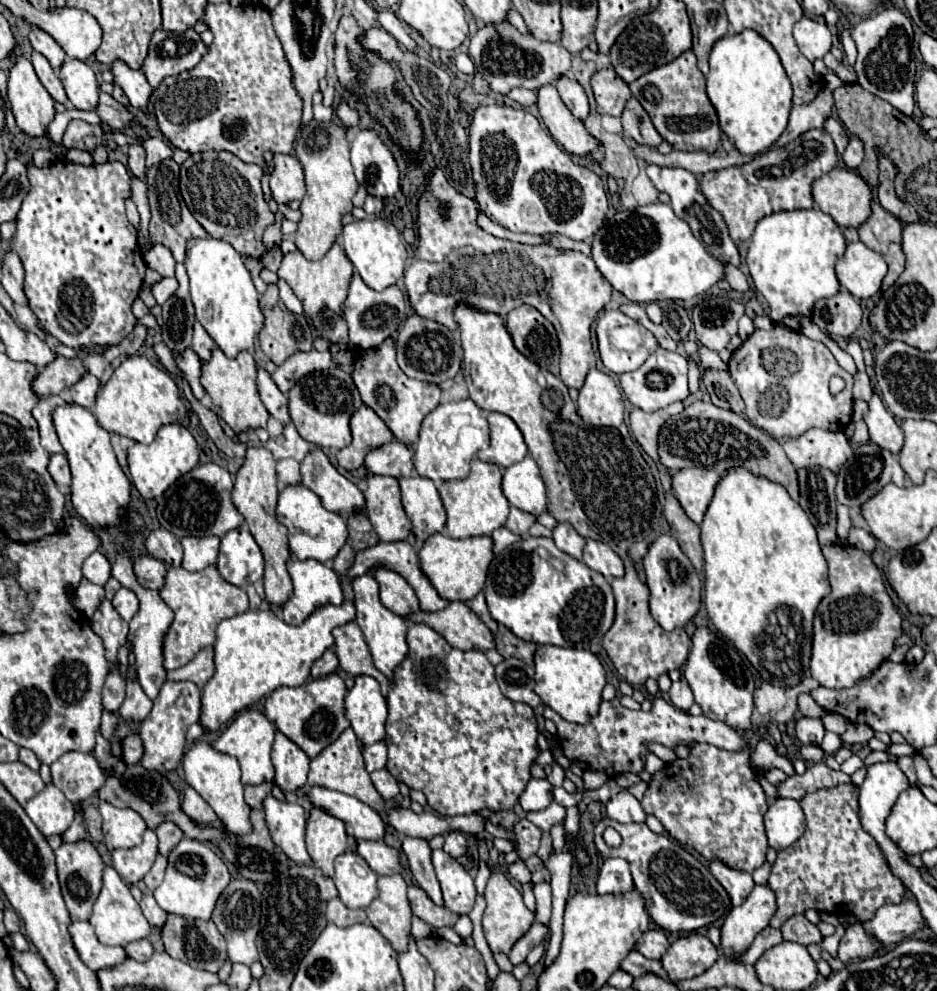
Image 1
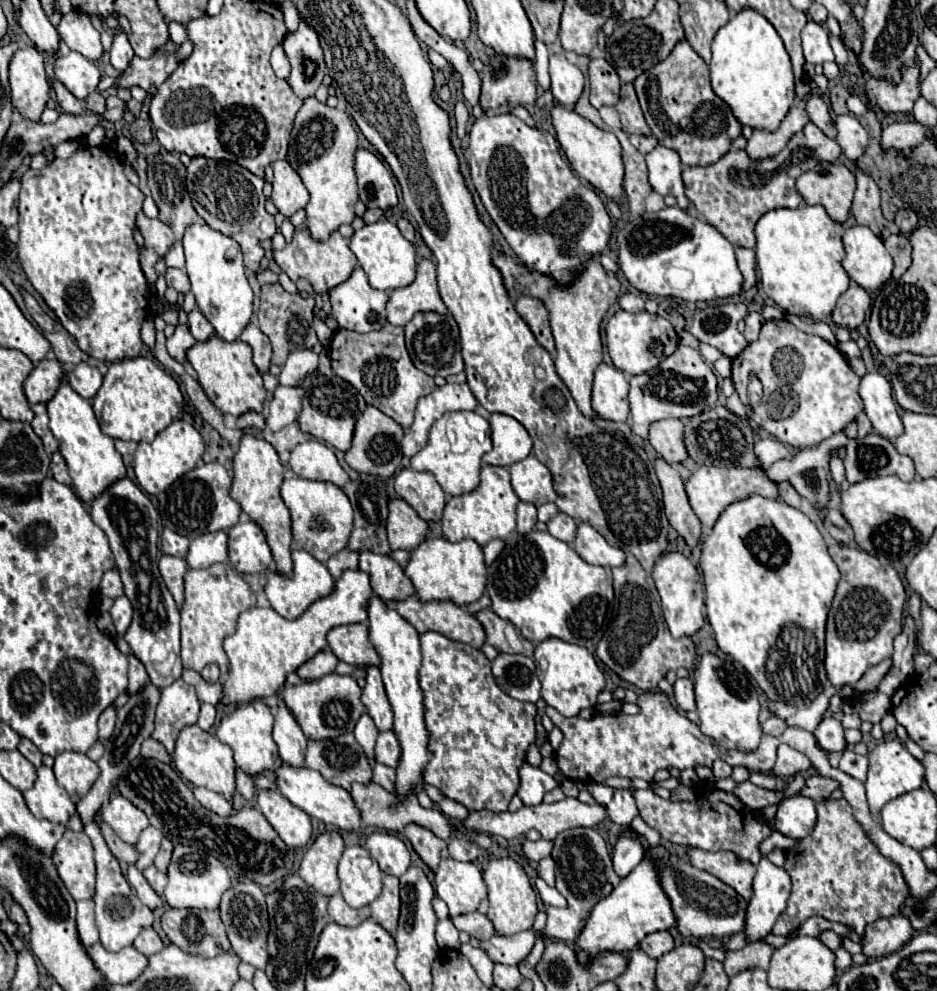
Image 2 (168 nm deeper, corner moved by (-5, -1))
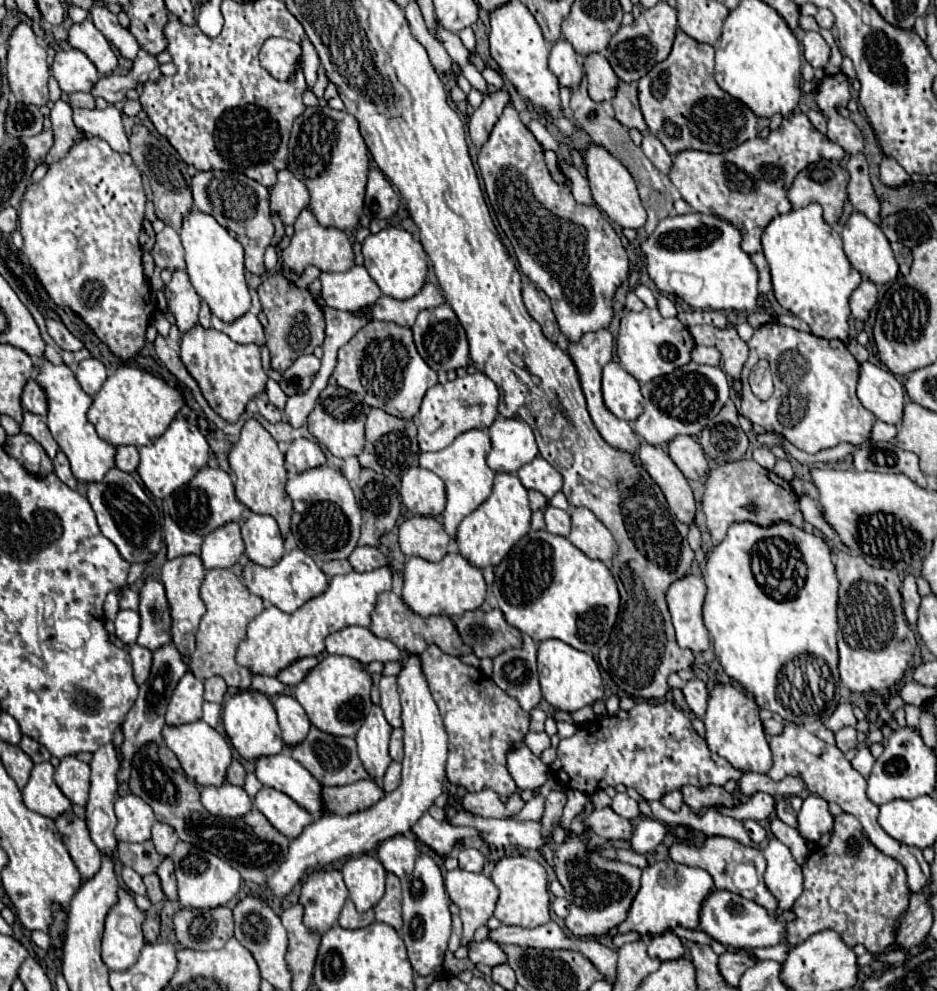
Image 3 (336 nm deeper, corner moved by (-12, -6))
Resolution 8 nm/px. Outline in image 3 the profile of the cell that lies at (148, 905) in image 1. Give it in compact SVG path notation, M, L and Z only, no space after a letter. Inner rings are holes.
M122 868L122 874L120 874L124 886L128 888L128 892L132 894L142 894L144 896L144 882L142 882L142 876L136 874L132 868Z

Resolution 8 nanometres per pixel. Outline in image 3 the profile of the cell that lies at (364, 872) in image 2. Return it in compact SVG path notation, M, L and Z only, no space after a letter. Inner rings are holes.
M368 854L354 856L342 866L344 884L350 892L350 900L356 904L358 912L366 912L378 904L384 896L386 870L378 858Z

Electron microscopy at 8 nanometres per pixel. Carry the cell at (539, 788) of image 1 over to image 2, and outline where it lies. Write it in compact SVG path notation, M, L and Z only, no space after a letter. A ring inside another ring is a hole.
M523 763L521 767L521 787L517 791L517 795L521 797L523 805L531 807L531 805L539 805L543 801L543 795L551 789L555 789L559 783L547 775L545 771L541 771L539 767L531 767L529 763Z

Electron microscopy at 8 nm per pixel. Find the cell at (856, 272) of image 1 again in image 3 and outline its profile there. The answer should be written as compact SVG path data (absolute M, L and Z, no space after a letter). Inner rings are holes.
M852 212L850 214L850 218L846 220L844 230L842 230L842 242L844 242L844 252L846 252L846 258L850 260L850 264L860 274L864 274L868 280L872 280L874 284L884 284L884 282L896 280L898 264L894 260L890 242L884 236L884 232L880 230L880 226L870 222L862 212Z

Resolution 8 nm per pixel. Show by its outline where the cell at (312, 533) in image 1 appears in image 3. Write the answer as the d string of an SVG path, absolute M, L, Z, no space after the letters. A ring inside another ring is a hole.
M324 464L296 474L288 480L286 494L294 502L290 528L300 550L310 554L318 564L326 560L348 558L352 554L360 534L360 506L350 490L346 476L338 468Z

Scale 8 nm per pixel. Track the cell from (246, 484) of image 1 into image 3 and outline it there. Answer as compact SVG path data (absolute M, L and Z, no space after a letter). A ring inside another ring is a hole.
M248 418L242 426L240 438L236 444L232 444L230 454L228 454L230 468L236 476L234 488L236 488L236 498L250 508L256 514L270 514L278 522L280 530L284 536L290 532L290 514L292 514L292 500L288 498L284 486L286 486L286 468L284 468L284 454L278 450L276 440L270 436L264 426Z

